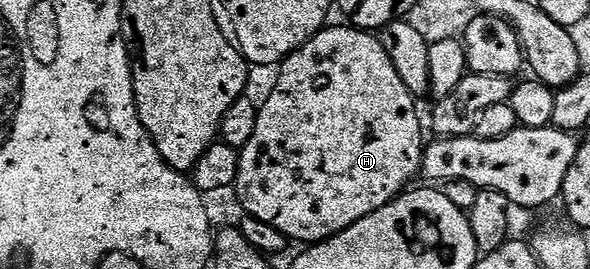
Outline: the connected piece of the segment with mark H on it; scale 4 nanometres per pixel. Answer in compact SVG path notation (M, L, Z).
M355 26L332 27L321 28L318 35L311 36L297 52L290 53L279 65L280 73L276 76L276 85L273 86L272 93L265 98L264 104L262 100L259 105L258 126L254 126L254 135L250 137L250 142L246 142L244 148L239 149L238 178L234 185L240 199L241 209L247 215L269 223L274 230L280 231L289 241L301 240L301 245L304 246L318 244L331 236L337 236L342 230L354 226L354 222L374 214L379 208L386 206L394 197L405 191L413 183L411 180L421 171L426 147L424 132L420 129L420 116L416 113L417 97L413 96L410 90L406 90L406 82L398 78L398 70L394 62L390 62L390 54L386 54L379 35Z

